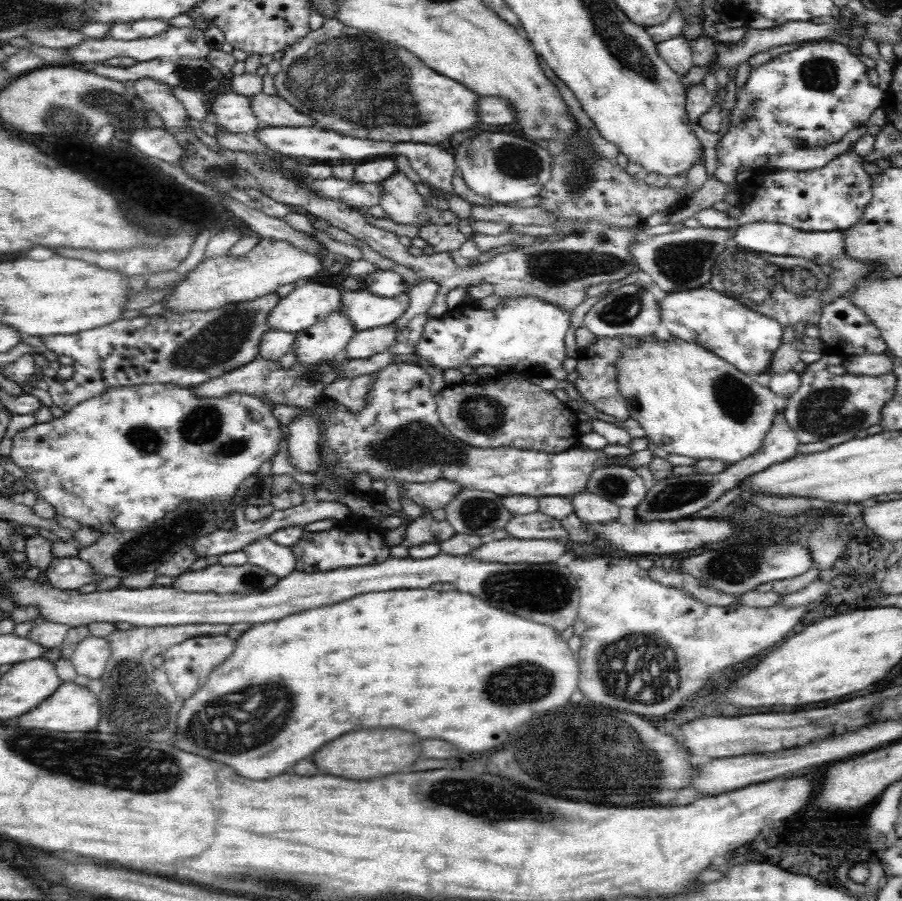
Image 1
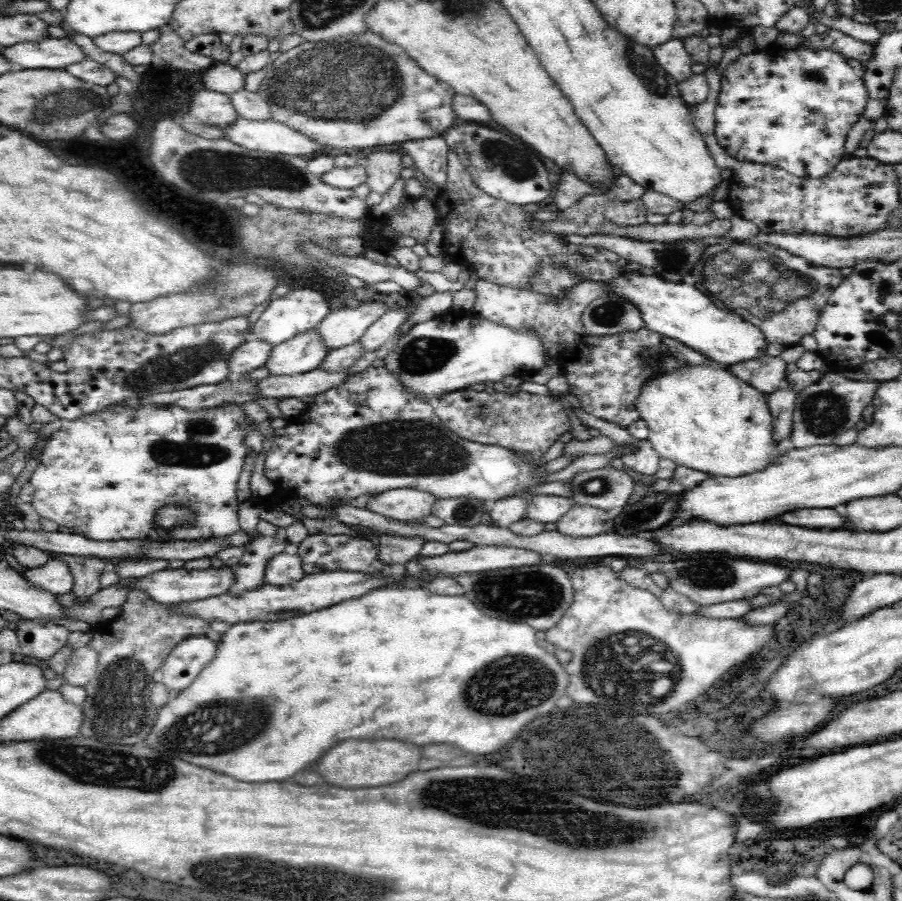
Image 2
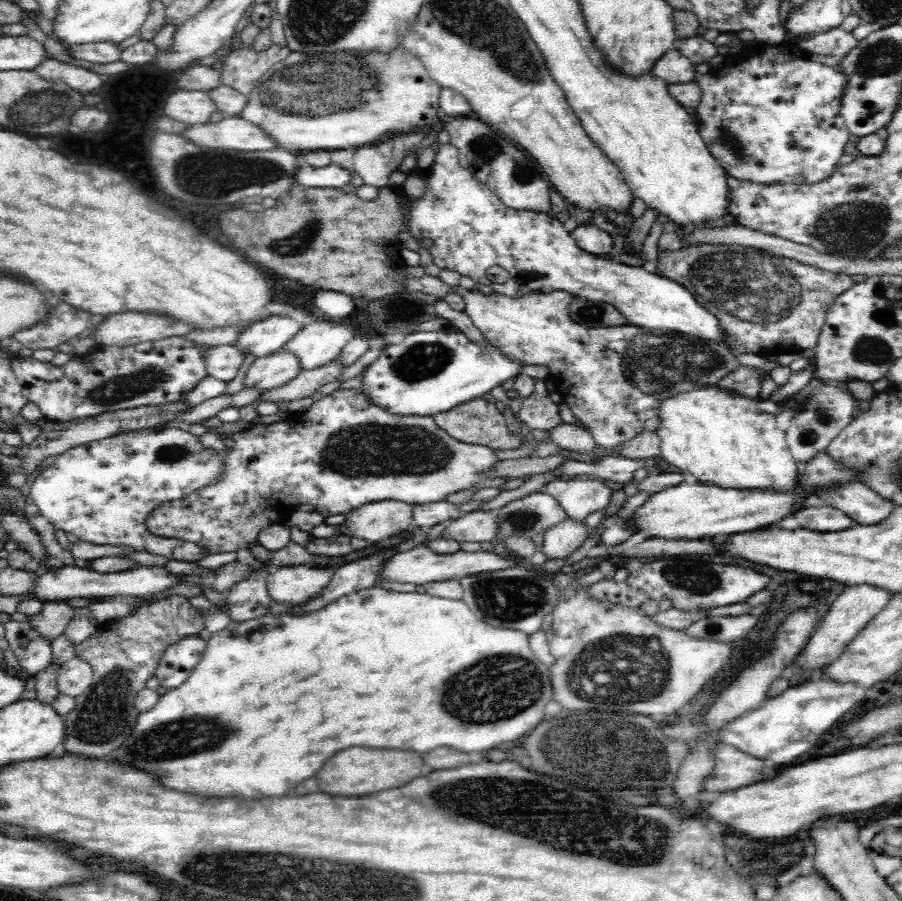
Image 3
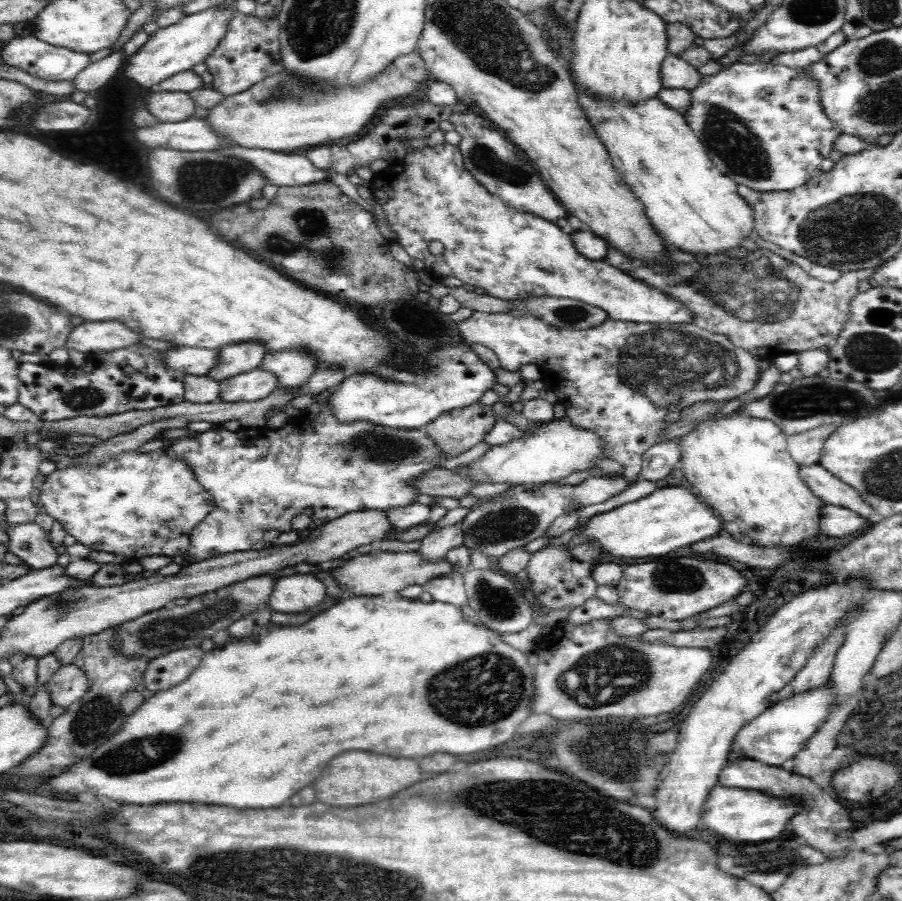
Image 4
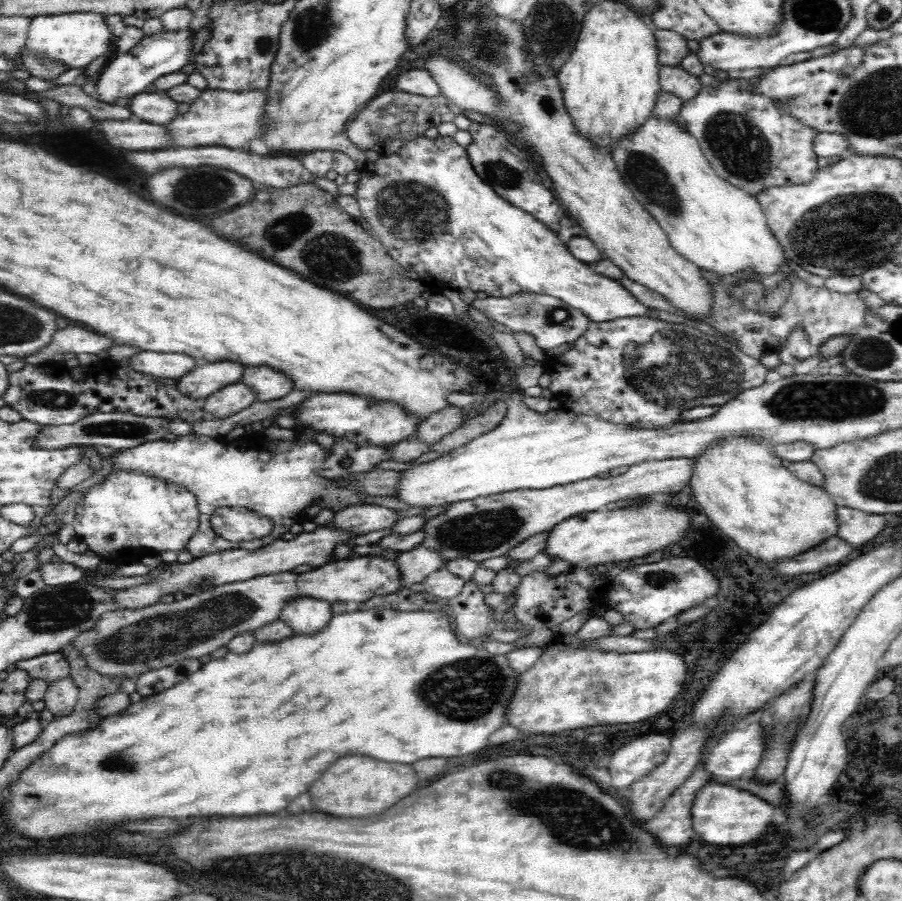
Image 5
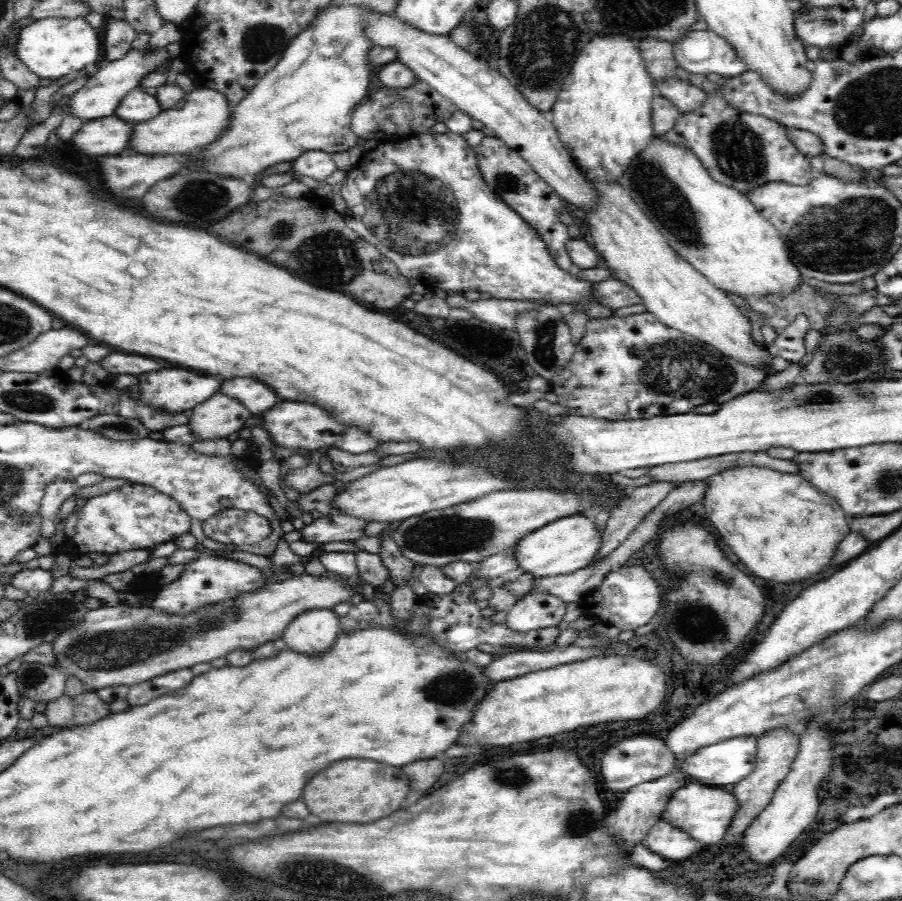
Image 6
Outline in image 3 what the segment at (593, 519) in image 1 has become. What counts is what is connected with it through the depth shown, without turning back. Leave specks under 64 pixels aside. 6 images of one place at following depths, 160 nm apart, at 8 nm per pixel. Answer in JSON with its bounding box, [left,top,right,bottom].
[542,519,589,560]

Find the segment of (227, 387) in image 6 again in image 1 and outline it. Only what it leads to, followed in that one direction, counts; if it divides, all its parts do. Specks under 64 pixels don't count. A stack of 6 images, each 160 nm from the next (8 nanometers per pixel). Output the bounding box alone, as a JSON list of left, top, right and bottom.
[341,291,408,332]

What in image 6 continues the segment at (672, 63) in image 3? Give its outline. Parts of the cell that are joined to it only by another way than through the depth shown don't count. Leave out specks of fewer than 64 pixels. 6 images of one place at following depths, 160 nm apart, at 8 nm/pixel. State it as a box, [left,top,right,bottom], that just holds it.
[656,76,709,114]

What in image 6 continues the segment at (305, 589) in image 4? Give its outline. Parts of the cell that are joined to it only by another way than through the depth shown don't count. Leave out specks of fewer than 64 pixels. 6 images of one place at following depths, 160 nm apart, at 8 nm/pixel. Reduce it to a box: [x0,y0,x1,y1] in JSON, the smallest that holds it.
[281,609,340,656]

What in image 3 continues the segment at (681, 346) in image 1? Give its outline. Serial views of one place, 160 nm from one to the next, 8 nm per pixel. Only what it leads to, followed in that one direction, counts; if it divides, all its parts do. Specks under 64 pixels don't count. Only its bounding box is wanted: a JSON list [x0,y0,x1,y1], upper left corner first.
[655,385,798,493]

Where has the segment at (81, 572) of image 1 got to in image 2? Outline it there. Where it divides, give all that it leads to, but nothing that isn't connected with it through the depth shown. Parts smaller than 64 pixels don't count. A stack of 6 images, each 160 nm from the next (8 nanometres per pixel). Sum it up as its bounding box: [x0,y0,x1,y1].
[20,559,73,594]

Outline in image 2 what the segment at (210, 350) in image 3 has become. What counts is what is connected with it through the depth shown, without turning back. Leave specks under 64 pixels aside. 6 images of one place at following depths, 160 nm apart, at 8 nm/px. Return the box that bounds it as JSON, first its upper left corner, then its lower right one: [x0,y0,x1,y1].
[226,337,272,376]

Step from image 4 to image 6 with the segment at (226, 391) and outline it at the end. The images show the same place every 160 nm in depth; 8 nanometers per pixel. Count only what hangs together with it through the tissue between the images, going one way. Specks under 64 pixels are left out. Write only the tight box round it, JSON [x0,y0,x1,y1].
[188,393,252,441]

